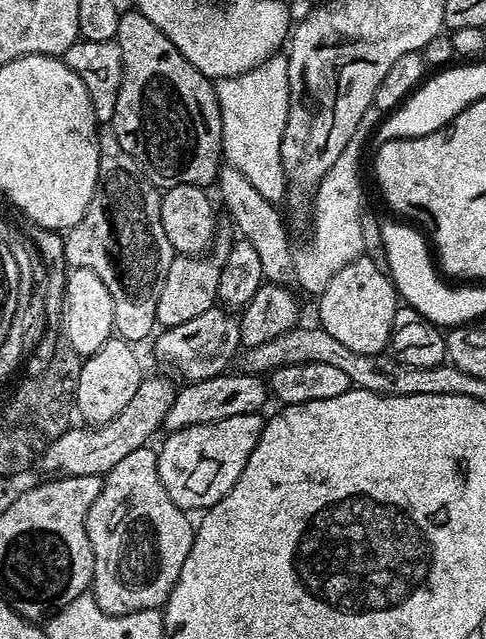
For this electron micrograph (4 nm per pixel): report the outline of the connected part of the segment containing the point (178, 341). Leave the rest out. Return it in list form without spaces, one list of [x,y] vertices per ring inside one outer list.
[[[216,305],[185,321],[185,325],[160,330],[154,336],[154,343],[155,359],[161,366],[168,367],[172,376],[180,375],[181,380],[195,383],[224,374],[232,366],[231,358],[241,351],[241,329],[238,318],[230,310]]]

